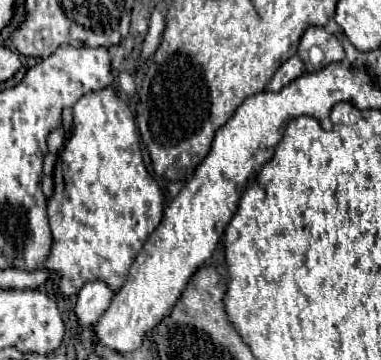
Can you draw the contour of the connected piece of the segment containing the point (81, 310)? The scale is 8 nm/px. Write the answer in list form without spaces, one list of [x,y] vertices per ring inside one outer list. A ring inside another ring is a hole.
[[[102,281],[84,283],[84,287],[78,293],[76,307],[74,307],[78,323],[82,327],[94,325],[100,319],[100,315],[108,309],[112,295],[114,295],[114,291],[108,289],[108,285],[104,285]]]

